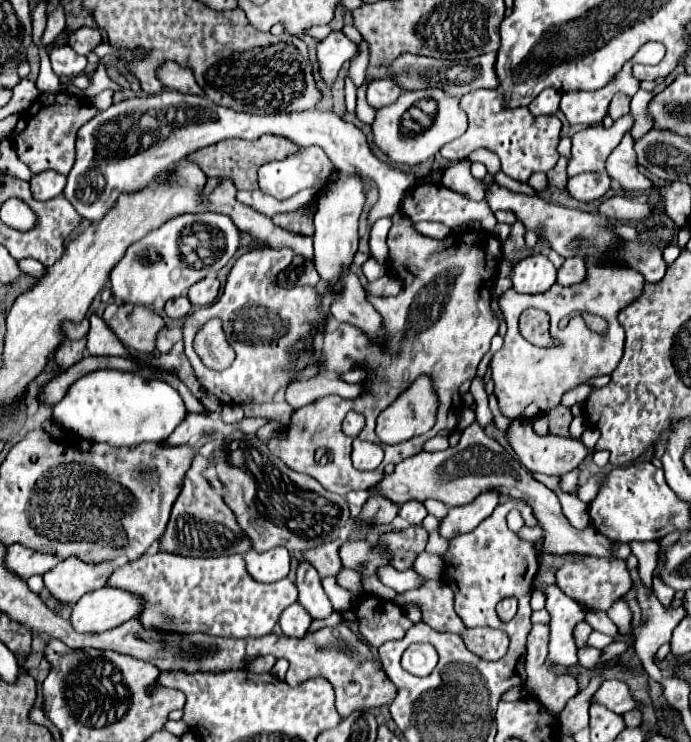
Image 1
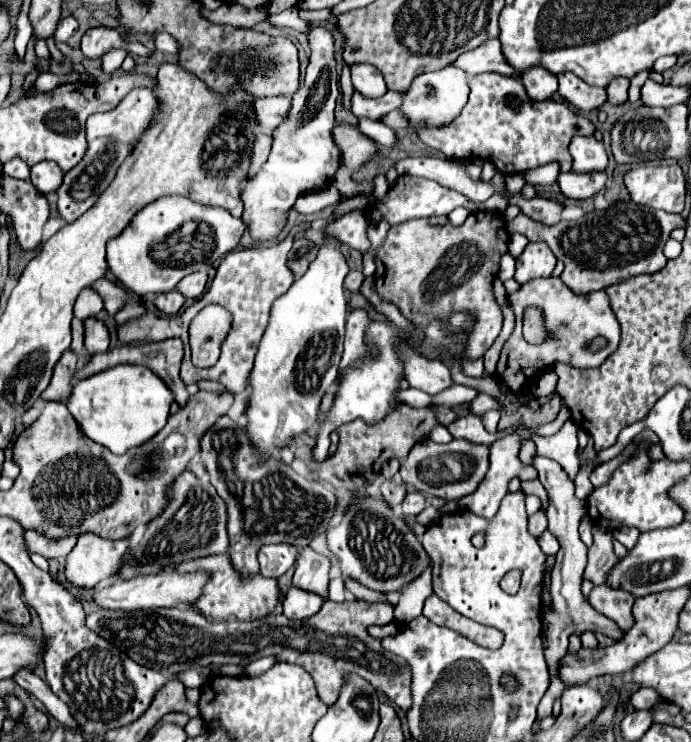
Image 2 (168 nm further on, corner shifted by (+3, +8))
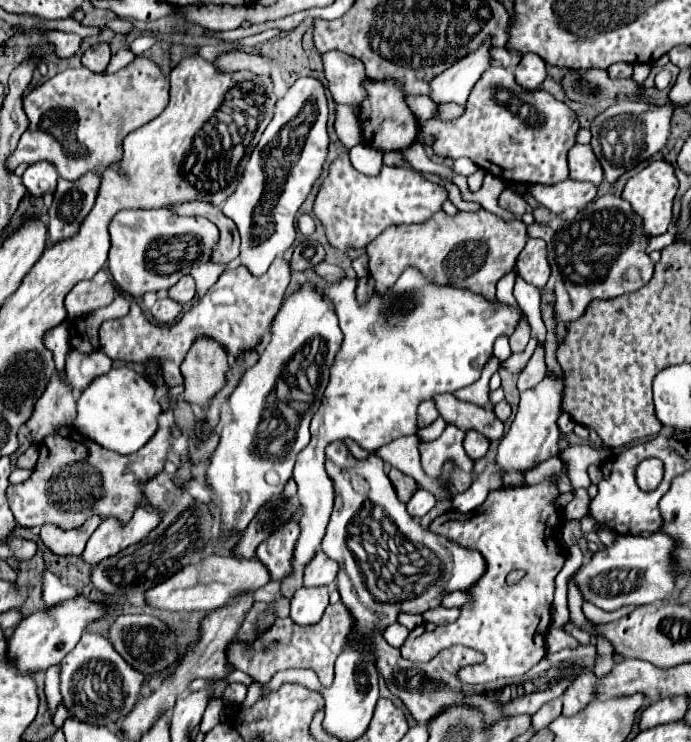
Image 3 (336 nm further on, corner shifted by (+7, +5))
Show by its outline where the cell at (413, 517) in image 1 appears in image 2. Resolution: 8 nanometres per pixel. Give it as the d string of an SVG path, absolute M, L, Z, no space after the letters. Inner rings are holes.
M408 493L402 503L402 515L418 515L426 509L426 497L422 493Z

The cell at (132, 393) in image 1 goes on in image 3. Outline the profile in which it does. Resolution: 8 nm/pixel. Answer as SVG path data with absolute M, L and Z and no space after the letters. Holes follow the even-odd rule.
M122 366L98 376L82 392L82 396L78 398L78 416L74 420L74 428L106 450L132 454L138 452L154 436L154 432L158 430L160 414L162 406L156 398L154 384L148 382L140 372Z

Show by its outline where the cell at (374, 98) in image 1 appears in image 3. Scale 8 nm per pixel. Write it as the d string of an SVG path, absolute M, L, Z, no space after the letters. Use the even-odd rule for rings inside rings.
M326 52L322 54L324 72L328 78L328 88L338 104L354 104L360 106L366 98L366 70L364 64L344 52Z

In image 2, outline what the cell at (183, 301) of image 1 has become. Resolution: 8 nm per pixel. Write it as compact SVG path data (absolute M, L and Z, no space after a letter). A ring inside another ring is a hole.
M168 291L168 293L160 293L156 297L156 307L164 313L164 315L176 315L180 313L184 305L184 297L178 291Z

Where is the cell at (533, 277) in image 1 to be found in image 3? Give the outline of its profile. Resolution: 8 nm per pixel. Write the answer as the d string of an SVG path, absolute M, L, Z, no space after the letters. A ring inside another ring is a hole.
M528 238L524 250L518 254L516 272L524 282L528 282L528 284L532 284L536 288L542 288L548 282L550 264L546 260L546 244L544 244L544 240Z

